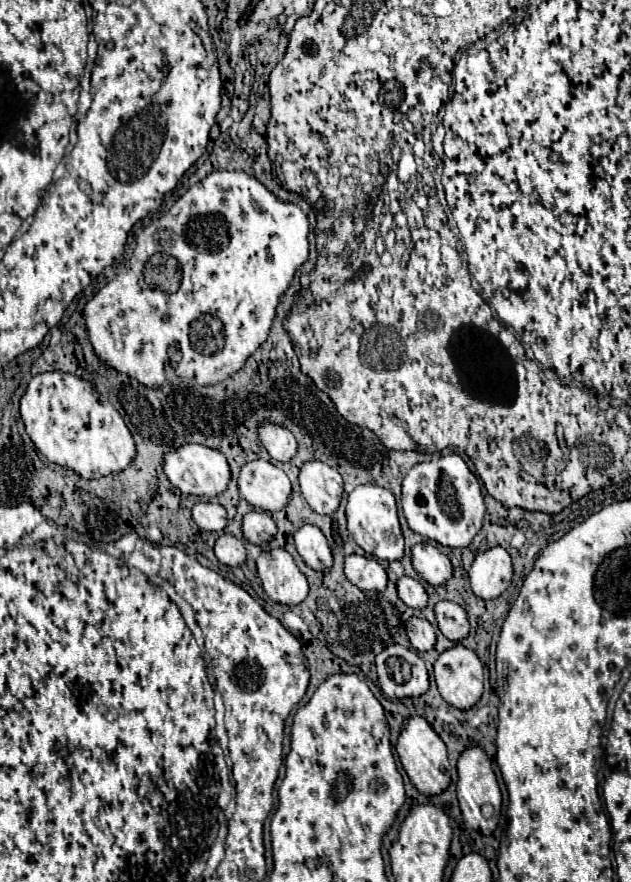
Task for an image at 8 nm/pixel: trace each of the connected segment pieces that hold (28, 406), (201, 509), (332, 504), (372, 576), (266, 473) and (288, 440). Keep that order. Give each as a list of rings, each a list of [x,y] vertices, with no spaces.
[[[70,373],[36,375],[20,399],[20,415],[36,449],[50,463],[72,469],[84,479],[124,471],[134,461],[136,445],[120,413],[106,399],[100,399],[92,383]]]
[[[196,503],[192,507],[192,519],[196,521],[198,527],[216,533],[222,533],[228,523],[226,509],[218,503]]]
[[[308,461],[300,469],[300,489],[316,513],[332,515],[336,513],[344,493],[344,479],[330,465]]]
[[[348,555],[344,573],[362,591],[384,591],[388,585],[384,567],[376,559],[368,559],[364,555]]]
[[[256,459],[242,467],[238,487],[242,497],[254,509],[268,513],[282,511],[292,499],[292,485],[288,475],[264,459]]]
[[[264,423],[258,435],[274,461],[286,463],[296,455],[296,439],[288,429],[278,427],[274,423]]]

